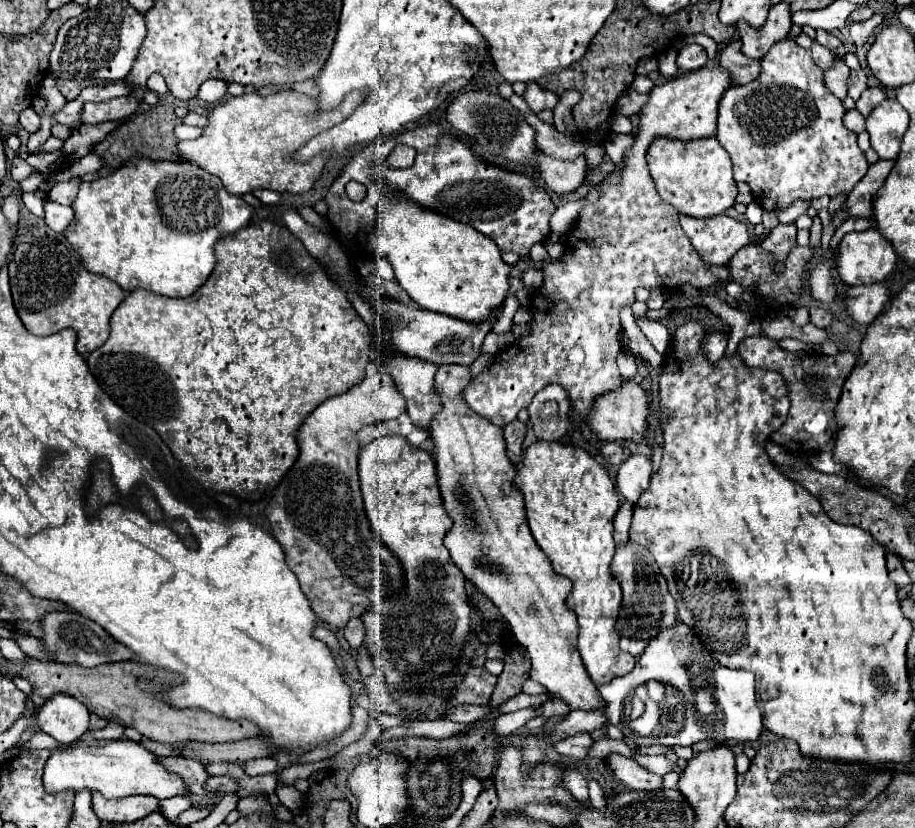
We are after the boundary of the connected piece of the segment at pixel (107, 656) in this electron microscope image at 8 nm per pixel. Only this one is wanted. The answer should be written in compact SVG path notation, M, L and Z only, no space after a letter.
M46 612L38 618L38 624L44 632L40 638L44 644L44 650L56 660L56 662L72 662L80 666L98 666L104 662L120 662L120 660L132 660L134 654L118 644L104 628L100 628L96 622L80 616L78 612Z

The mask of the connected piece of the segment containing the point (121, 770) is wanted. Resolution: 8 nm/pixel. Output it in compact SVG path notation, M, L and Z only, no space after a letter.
M86 732L80 740L76 740L68 748L64 748L64 750L56 748L56 750L50 752L50 758L44 764L42 782L44 782L44 790L48 790L48 792L62 792L62 790L74 790L74 792L90 790L90 792L94 792L94 790L98 790L104 798L122 798L122 796L132 796L132 794L150 794L150 796L156 796L158 800L164 800L164 798L188 794L188 786L184 784L184 780L178 774L166 772L156 762L156 756L150 750L146 750L142 744L132 742L132 740L104 740L104 742L100 742L90 732Z

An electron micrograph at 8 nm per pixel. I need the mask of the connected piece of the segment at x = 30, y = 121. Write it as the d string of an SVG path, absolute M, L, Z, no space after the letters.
M26 108L20 112L20 126L28 132L36 132L40 126L40 116L32 108Z

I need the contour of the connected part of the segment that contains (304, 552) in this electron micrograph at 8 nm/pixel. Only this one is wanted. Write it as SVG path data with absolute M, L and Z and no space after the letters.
M380 372L372 378L364 378L358 386L348 392L334 396L320 404L306 420L298 432L300 456L292 470L278 484L272 504L266 508L266 516L272 526L274 538L280 542L286 562L290 570L298 576L300 586L308 600L312 602L318 618L334 628L344 628L350 618L360 616L368 610L376 600L400 592L404 586L404 572L400 570L400 562L392 558L392 552L384 548L380 540L372 534L372 526L368 526L368 516L364 514L364 504L358 488L358 446L356 432L364 426L378 424L382 420L398 418L406 412L406 400L398 390L394 378L386 372Z

